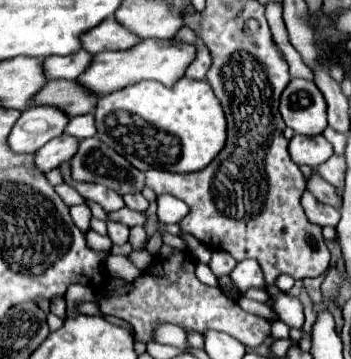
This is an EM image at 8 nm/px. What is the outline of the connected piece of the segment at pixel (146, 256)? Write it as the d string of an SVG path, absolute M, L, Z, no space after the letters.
M132 251L130 259L132 259L132 263L134 263L138 269L144 271L144 269L148 269L148 265L152 265L154 255L150 255L148 251Z

